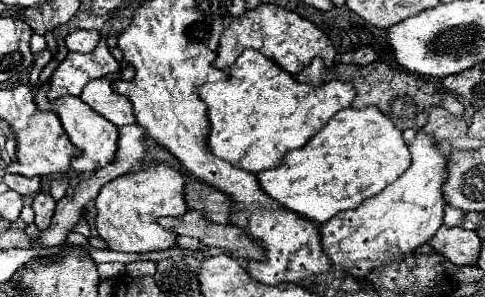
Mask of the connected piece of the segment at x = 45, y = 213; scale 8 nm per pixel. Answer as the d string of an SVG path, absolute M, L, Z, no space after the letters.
M40 192L38 196L34 196L34 202L32 202L32 210L36 214L36 228L38 230L46 230L50 220L52 220L52 214L54 214L54 208L56 208L56 200L46 194L46 192Z

